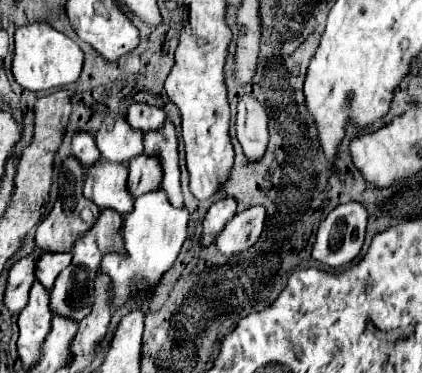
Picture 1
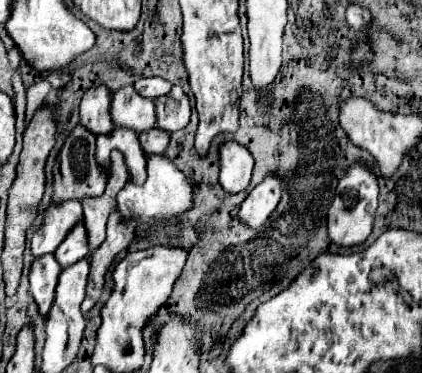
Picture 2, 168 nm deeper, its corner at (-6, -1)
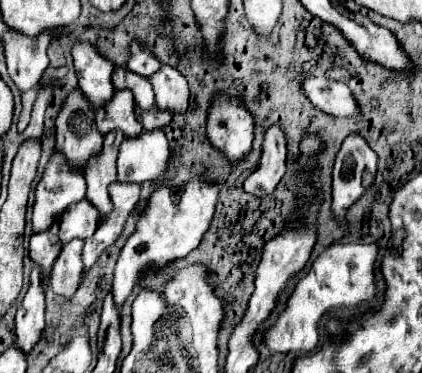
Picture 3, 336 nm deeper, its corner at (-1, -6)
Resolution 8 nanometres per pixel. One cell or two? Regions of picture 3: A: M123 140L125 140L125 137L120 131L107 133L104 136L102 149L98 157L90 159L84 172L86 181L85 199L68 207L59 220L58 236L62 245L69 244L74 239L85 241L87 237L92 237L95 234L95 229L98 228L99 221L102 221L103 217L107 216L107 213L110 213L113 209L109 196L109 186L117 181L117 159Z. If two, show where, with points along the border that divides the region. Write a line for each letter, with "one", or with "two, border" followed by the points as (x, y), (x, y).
A: two, border (85, 199), (96, 209), (99, 220)

